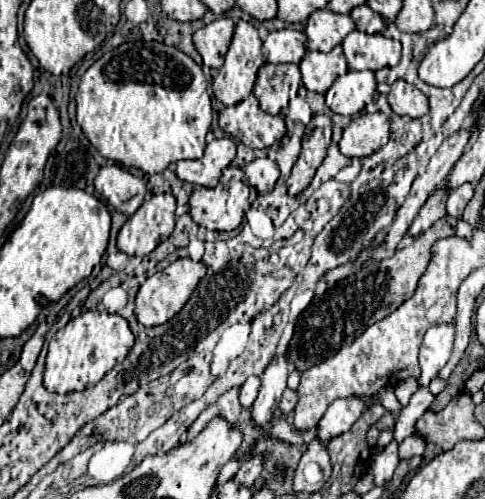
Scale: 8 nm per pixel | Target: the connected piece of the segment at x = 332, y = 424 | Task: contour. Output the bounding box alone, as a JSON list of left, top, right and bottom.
[317,397,367,443]

